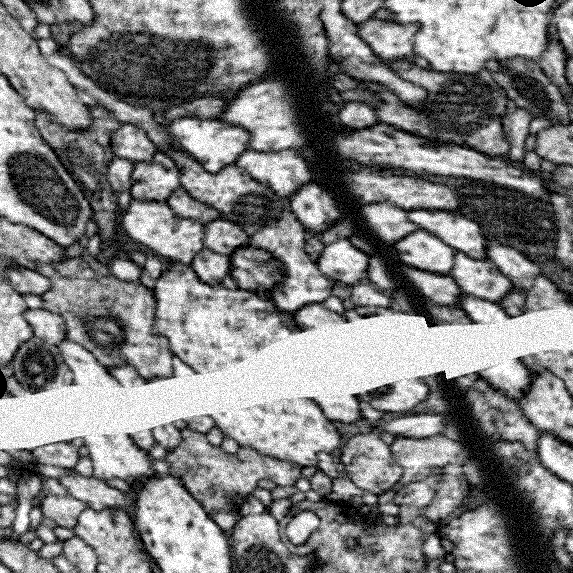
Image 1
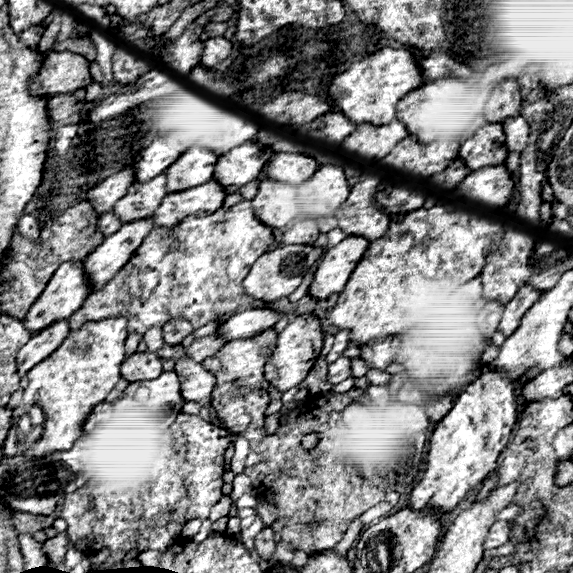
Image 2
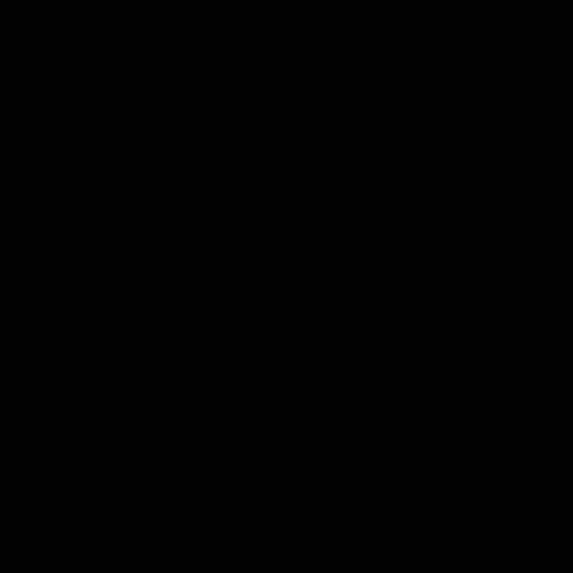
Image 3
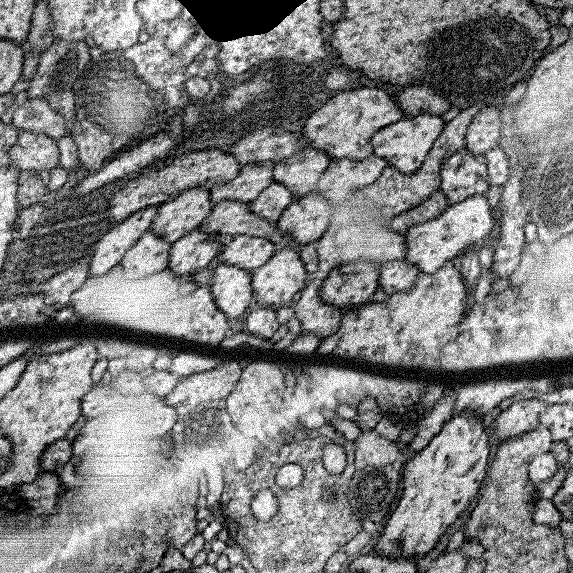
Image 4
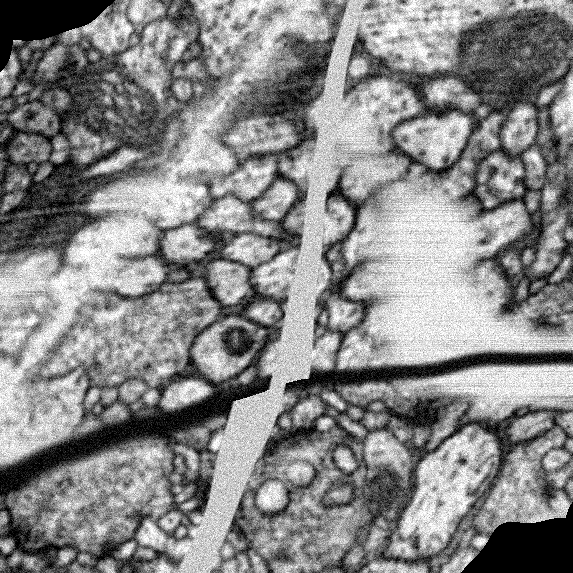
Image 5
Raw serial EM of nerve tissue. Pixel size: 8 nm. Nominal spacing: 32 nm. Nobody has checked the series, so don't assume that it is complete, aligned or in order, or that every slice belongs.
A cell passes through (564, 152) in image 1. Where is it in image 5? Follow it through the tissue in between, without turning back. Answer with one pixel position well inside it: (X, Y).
(22, 148)

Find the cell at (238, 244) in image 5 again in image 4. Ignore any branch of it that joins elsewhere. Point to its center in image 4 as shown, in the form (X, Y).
(251, 254)

